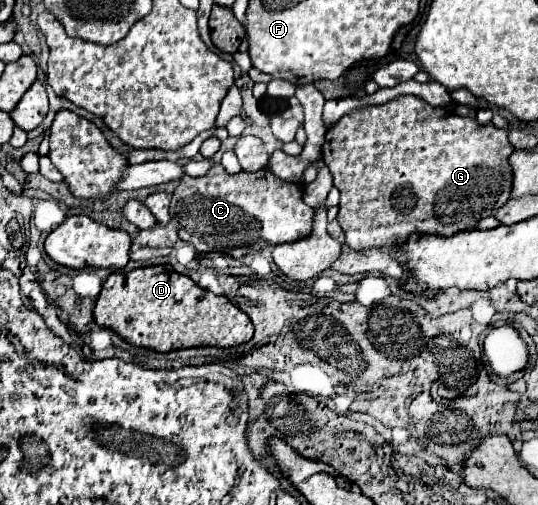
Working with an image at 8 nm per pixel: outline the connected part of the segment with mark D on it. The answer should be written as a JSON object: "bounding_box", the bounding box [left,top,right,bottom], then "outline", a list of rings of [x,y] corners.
{"bounding_box":[93,264,253,352],"outline":[[[167,264],[109,274],[95,302],[93,318],[129,344],[155,352],[200,346],[229,348],[253,338],[253,322],[245,312],[225,296],[199,288],[191,278],[177,274]]]}

